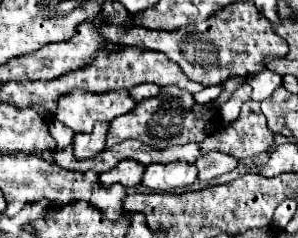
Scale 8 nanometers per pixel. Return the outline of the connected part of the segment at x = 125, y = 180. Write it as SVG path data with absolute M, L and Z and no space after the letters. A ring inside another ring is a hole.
M124 159L114 169L106 171L106 173L100 173L98 183L102 187L114 185L114 183L120 183L124 187L134 187L134 185L140 183L142 173L144 173L144 165L140 165L140 163L132 161L132 159Z

